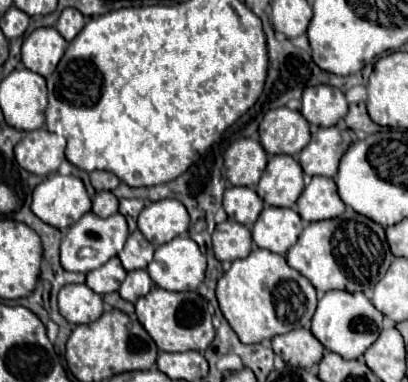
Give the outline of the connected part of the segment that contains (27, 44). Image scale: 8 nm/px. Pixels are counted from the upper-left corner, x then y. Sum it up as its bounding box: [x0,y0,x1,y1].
[21,28,67,76]

